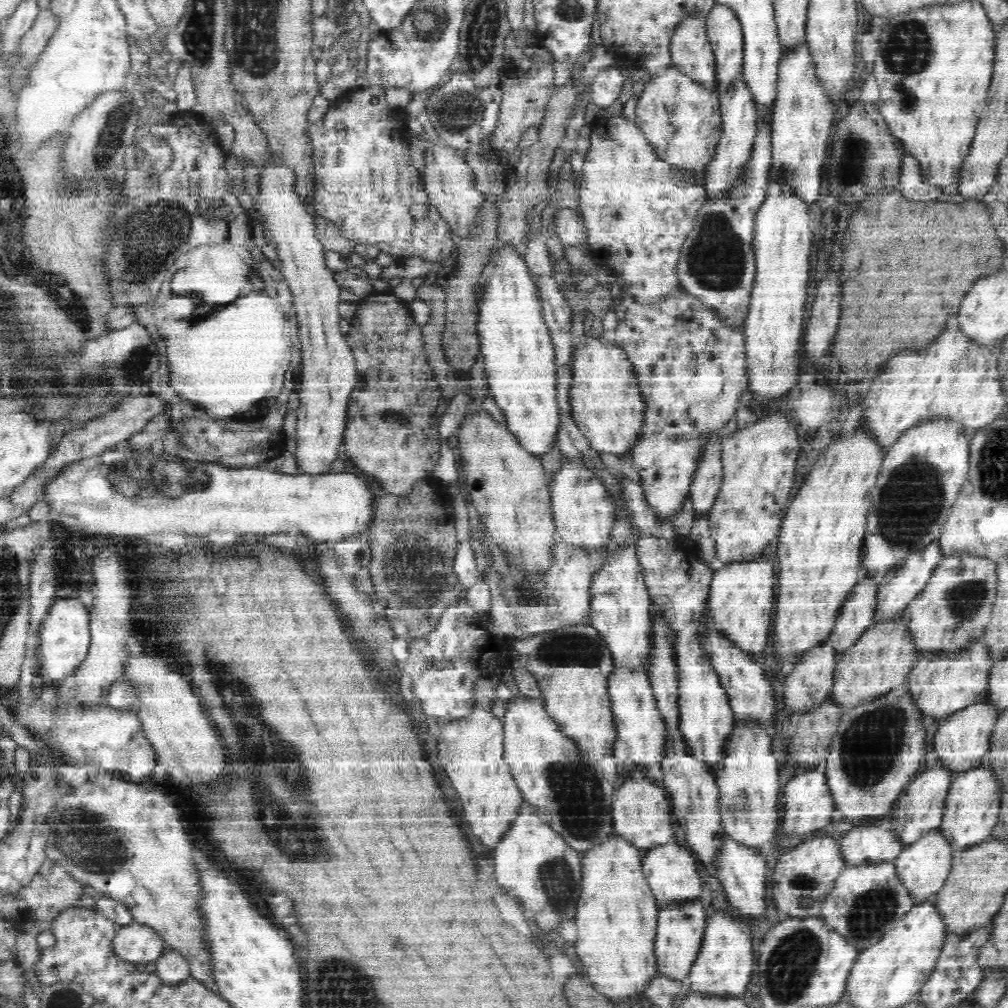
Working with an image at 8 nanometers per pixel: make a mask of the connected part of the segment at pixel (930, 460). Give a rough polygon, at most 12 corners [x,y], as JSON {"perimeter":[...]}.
{"perimeter":[[926,416],[886,451],[863,572],[938,540],[973,430]]}

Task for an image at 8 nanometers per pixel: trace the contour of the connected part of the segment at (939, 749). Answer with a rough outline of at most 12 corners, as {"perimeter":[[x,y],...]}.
{"perimeter":[[987,692],[941,719],[932,755],[955,774],[983,763],[1000,713]]}

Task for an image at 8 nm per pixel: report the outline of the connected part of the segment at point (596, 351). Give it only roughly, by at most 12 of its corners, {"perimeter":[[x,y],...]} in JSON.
{"perimeter":[[614,342],[576,352],[573,420],[610,462],[646,430],[634,365]]}

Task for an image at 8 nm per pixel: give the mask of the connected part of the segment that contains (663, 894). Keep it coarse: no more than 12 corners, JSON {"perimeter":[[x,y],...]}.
{"perimeter":[[688,849],[643,851],[642,872],[659,910],[698,901],[702,881]]}

